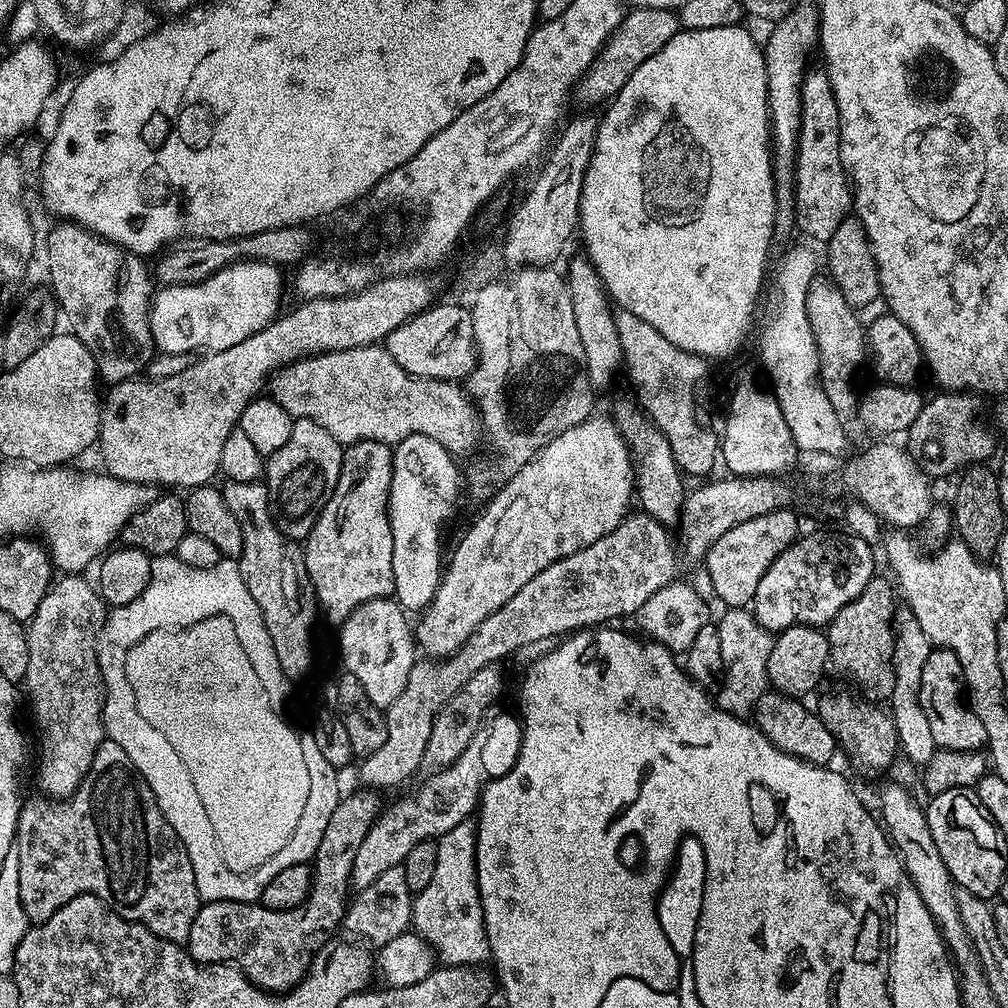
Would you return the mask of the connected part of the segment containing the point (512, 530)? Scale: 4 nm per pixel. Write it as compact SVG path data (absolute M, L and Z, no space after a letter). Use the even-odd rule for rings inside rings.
M593 414L588 419L578 422L578 426L570 426L570 430L558 434L558 438L554 438L549 444L542 446L542 450L538 450L538 454L534 458L530 458L530 462L526 462L526 466L523 466L514 478L510 478L508 482L497 489L495 496L483 505L484 513L469 526L468 533L457 542L456 549L452 552L452 561L449 564L447 561L440 578L440 585L436 587L436 597L427 608L423 609L421 616L424 617L421 618L420 625L418 623L415 625L414 639L419 651L428 658L444 658L449 654L456 653L466 642L466 638L470 638L470 634L474 634L476 627L490 614L494 614L499 608L506 606L506 602L510 602L510 598L514 598L514 594L518 594L518 590L522 590L522 586L526 586L526 582L530 582L530 578L534 578L534 574L546 570L546 566L550 566L554 562L598 542L598 538L610 534L610 530L617 528L625 516L629 515L628 503L633 503L633 500L634 464L630 459L630 445L621 436L615 419L608 417L607 420L604 416Z

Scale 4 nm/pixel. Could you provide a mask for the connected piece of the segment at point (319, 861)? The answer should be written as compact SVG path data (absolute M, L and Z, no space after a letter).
M360 791L364 792L345 795L334 814L330 814L330 822L326 822L326 830L316 847L312 889L299 906L270 910L258 902L246 900L201 903L186 941L186 951L197 964L231 964L256 987L273 994L287 992L307 976L308 967L321 946L333 939L335 928L341 927L350 903L355 854L382 812L379 791Z

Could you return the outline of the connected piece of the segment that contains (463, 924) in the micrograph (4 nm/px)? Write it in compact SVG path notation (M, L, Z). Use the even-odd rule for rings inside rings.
M465 822L454 826L444 836L436 840L438 846L438 870L430 878L426 890L415 893L412 902L411 927L432 945L439 959L448 966L476 966L489 955L488 931L484 928L484 915L480 905L480 891L476 885L476 825Z

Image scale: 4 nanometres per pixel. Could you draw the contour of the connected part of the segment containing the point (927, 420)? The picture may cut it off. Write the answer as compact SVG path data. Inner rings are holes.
M940 390L937 393L933 400L925 399L921 413L906 431L907 451L915 457L925 473L932 478L948 476L951 472L959 473L965 466L988 462L992 455L995 457L997 433L986 420L984 425L980 417L981 397L967 390Z

